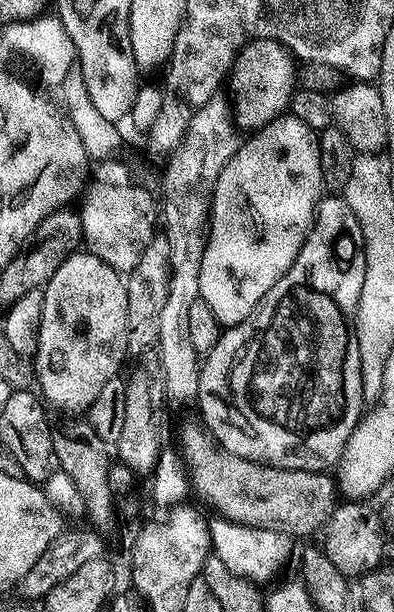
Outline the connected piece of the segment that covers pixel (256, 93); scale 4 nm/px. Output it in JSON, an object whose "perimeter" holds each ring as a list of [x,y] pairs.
{"perimeter":[[[251,40],[231,65],[230,84],[235,91],[233,119],[244,130],[261,129],[290,109],[291,95],[297,91],[297,61],[276,40]]]}

